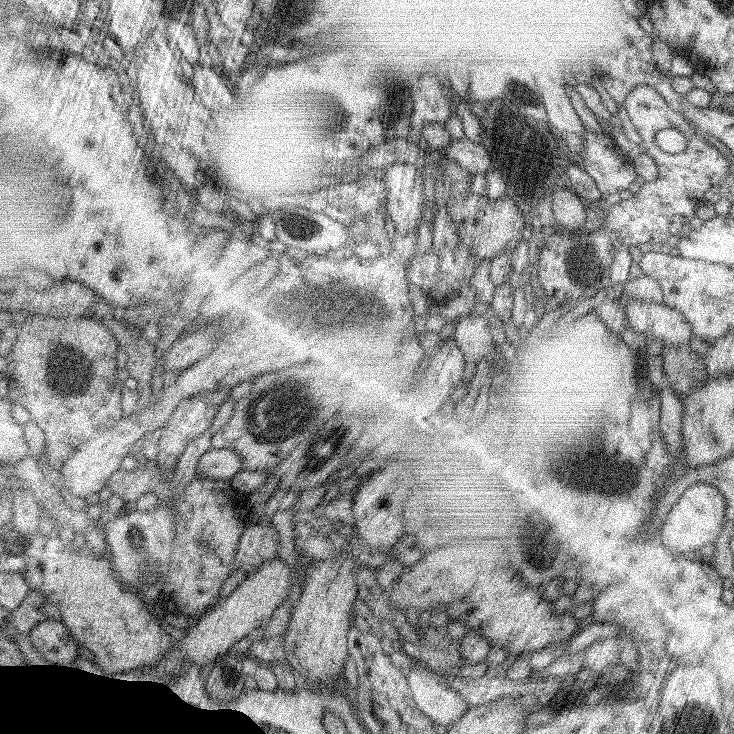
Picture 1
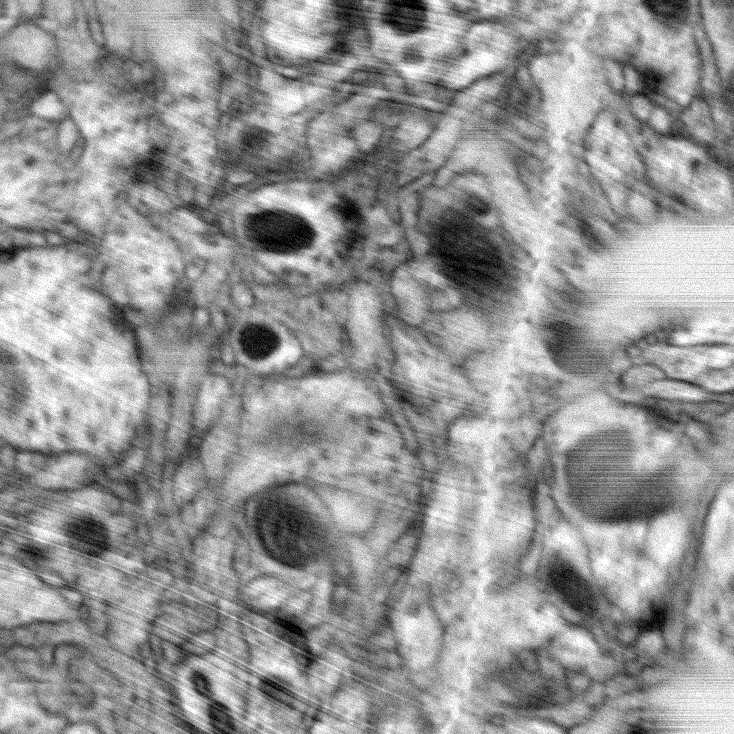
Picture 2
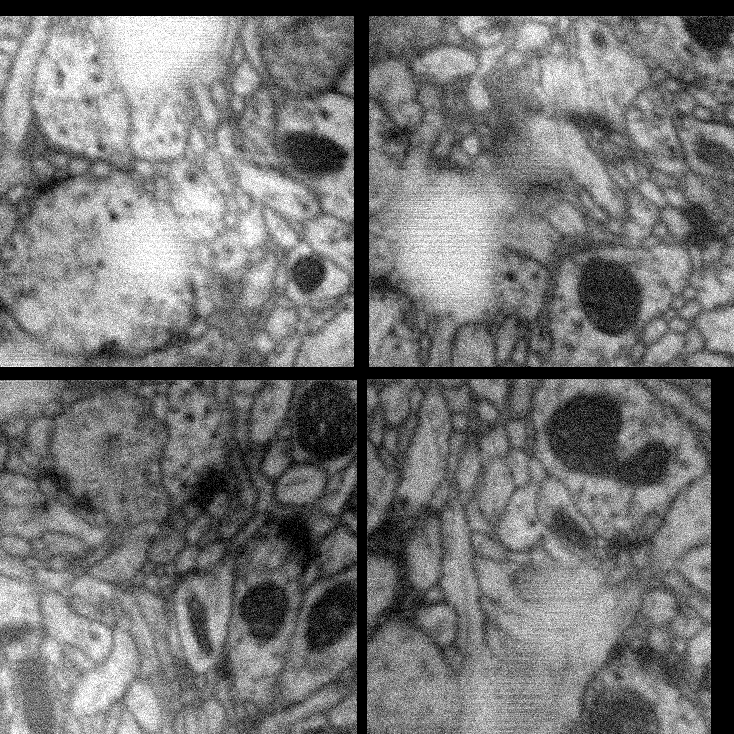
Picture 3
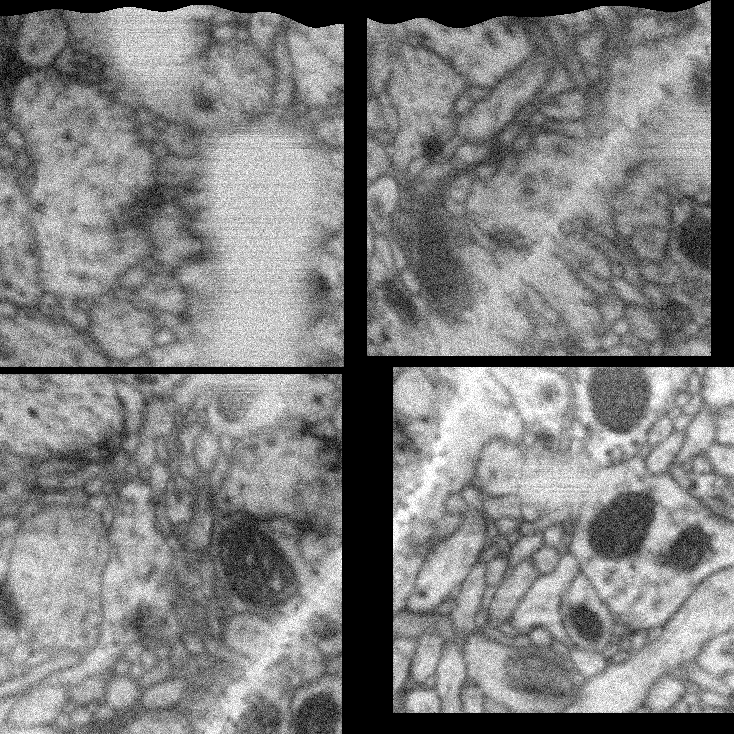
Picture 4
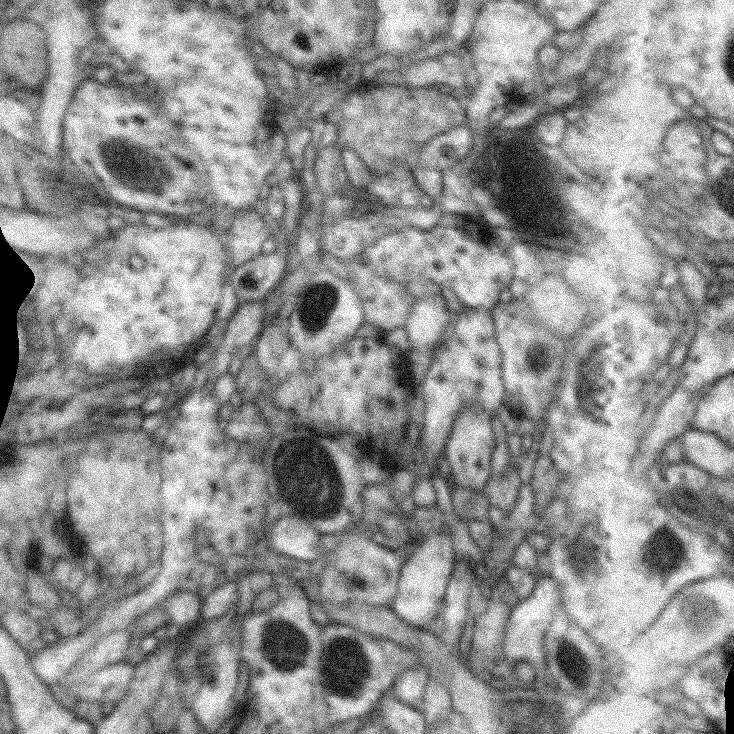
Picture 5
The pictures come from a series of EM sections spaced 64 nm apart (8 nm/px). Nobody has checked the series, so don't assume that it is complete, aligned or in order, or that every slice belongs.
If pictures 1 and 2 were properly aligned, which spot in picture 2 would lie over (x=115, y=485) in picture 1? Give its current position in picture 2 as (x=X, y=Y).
(x=162, y=629)

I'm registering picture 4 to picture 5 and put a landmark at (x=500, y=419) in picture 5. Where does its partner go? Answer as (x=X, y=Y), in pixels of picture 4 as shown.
(x=527, y=443)

